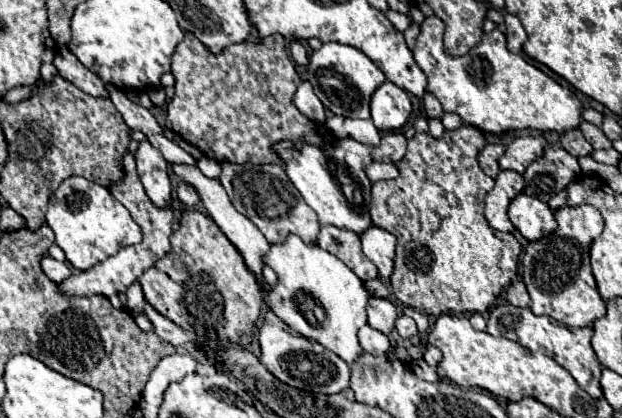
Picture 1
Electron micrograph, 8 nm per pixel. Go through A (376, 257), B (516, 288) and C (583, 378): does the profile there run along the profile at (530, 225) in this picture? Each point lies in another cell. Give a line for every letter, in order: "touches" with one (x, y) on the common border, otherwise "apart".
A: apart
B: apart
C: apart

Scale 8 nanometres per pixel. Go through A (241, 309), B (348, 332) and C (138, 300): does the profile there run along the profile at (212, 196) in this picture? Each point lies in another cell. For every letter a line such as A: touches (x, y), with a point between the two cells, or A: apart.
A: touches (236, 248)
B: touches (264, 254)
C: apart

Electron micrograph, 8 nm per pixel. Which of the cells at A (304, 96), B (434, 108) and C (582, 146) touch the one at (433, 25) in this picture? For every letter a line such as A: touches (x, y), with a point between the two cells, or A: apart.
A: apart
B: touches (436, 99)
C: touches (569, 129)

